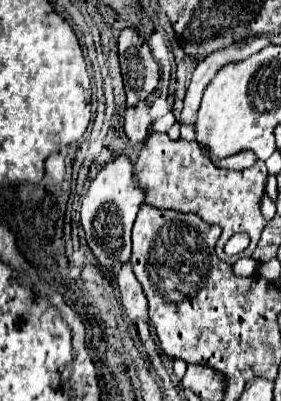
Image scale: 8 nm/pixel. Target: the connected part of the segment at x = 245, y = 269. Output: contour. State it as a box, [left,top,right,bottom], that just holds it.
[233,258,257,276]

